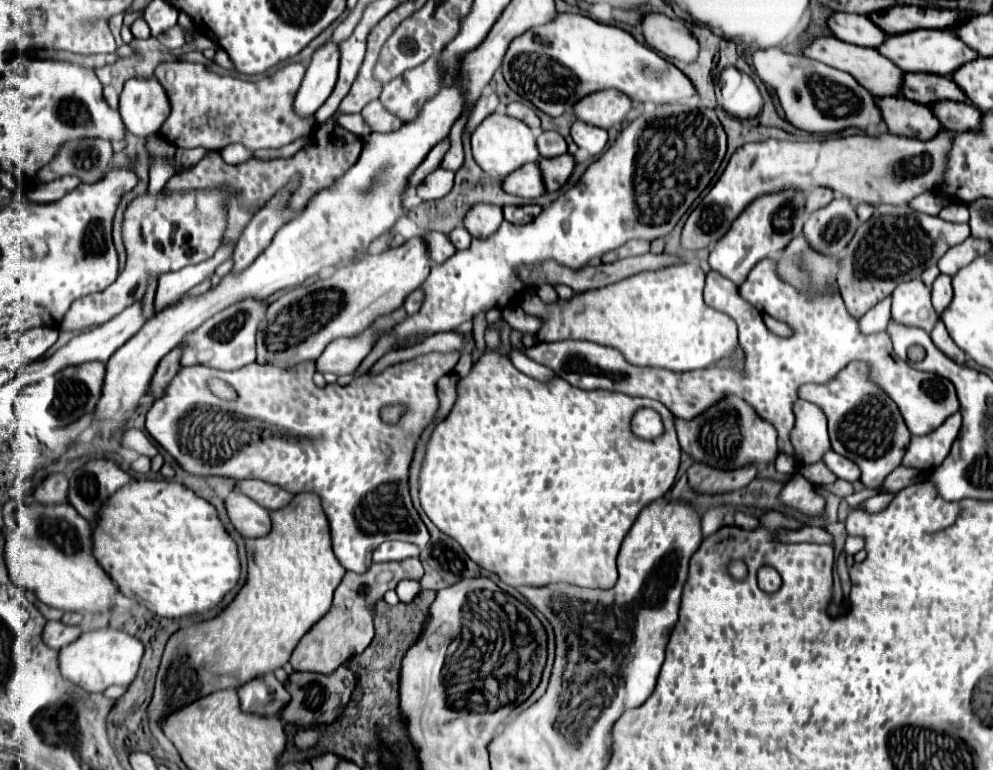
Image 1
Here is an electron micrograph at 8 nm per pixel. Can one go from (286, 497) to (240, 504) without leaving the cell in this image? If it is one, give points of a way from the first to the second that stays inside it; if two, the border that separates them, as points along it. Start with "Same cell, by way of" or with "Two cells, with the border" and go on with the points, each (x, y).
Two cells, with the border (236, 491), (245, 494), (245, 496), (255, 500), (257, 504), (260, 504), (263, 508), (268, 508), (270, 511)

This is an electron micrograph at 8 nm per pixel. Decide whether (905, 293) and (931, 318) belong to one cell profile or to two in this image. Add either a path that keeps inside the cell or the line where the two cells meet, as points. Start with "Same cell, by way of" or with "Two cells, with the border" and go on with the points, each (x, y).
Same cell, by way of (922, 302)

